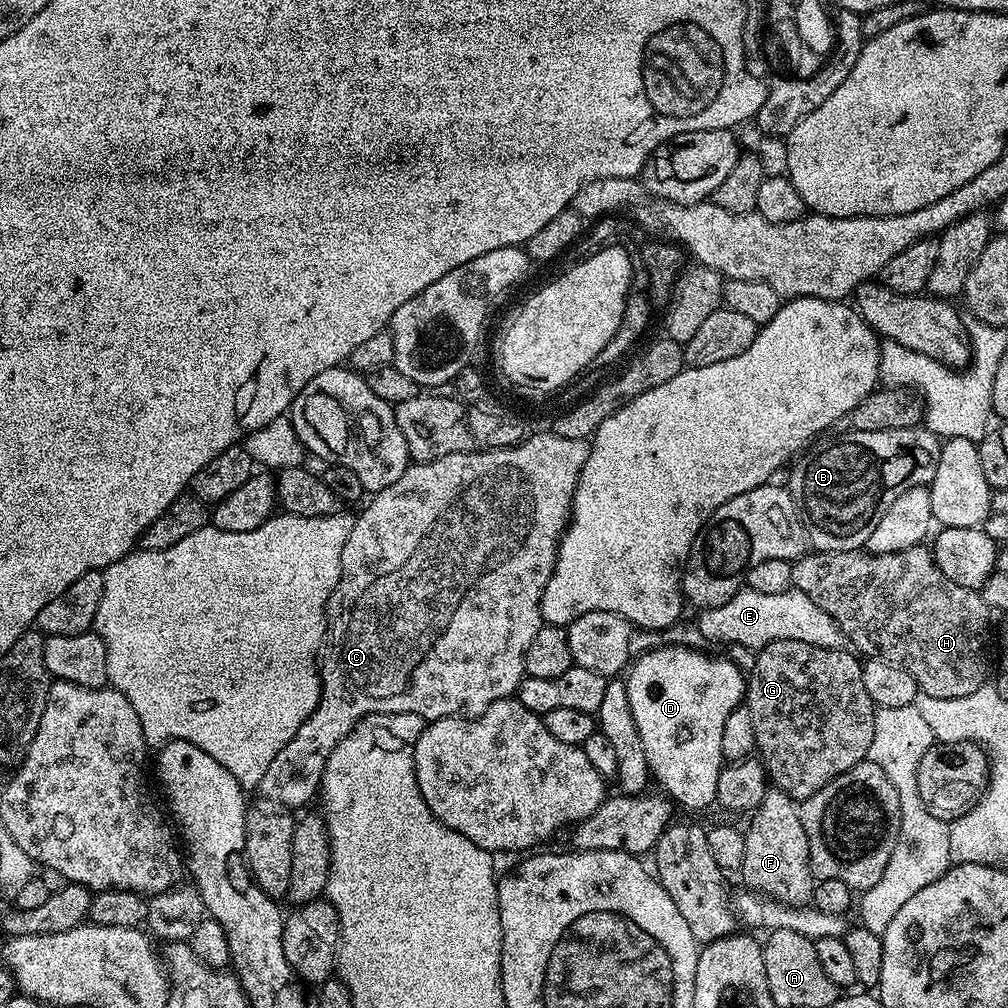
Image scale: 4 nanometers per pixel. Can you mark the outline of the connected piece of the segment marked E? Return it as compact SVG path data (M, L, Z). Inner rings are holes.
M741 590L717 608L705 608L699 613L696 624L700 627L700 632L708 640L717 640L724 645L740 644L753 650L766 647L775 640L797 640L798 642L810 642L814 646L823 648L843 648L849 647L848 636L806 594L795 590L789 590L782 594L758 594L751 590Z

